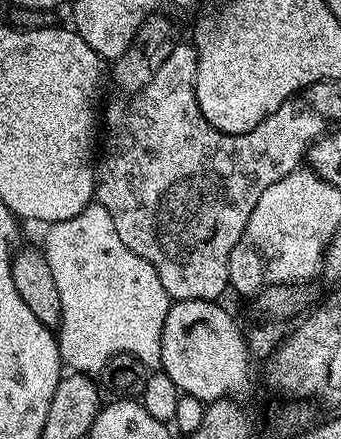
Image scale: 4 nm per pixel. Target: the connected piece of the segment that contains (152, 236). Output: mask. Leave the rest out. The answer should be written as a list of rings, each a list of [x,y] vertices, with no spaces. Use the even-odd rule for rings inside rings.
[[[180,43],[172,51],[172,55],[168,55],[168,59],[164,59],[160,71],[156,71],[156,75],[152,79],[152,83],[148,83],[148,87],[133,94],[127,100],[130,102],[126,106],[114,105],[107,111],[106,142],[103,145],[101,142],[100,156],[96,161],[96,201],[108,211],[108,215],[112,215],[112,223],[116,223],[116,231],[120,231],[120,239],[124,239],[124,243],[128,243],[128,247],[132,251],[136,251],[136,255],[148,259],[148,263],[152,263],[152,267],[156,267],[156,275],[160,275],[160,283],[164,283],[164,291],[168,291],[168,295],[174,301],[217,302],[218,296],[224,291],[227,292],[230,283],[228,263],[232,255],[232,247],[236,247],[240,235],[244,235],[244,227],[248,223],[248,215],[252,215],[252,207],[256,207],[256,199],[260,199],[260,195],[264,195],[264,191],[268,191],[268,187],[272,187],[272,183],[284,179],[284,175],[293,173],[303,164],[304,158],[309,154],[310,146],[324,132],[324,118],[316,111],[312,111],[305,103],[299,103],[299,105],[287,103],[280,106],[272,115],[268,115],[268,119],[264,119],[259,125],[252,127],[252,131],[247,133],[220,131],[216,127],[212,127],[212,123],[208,123],[208,119],[204,119],[198,106],[194,90],[197,66],[197,48],[193,44]]]

